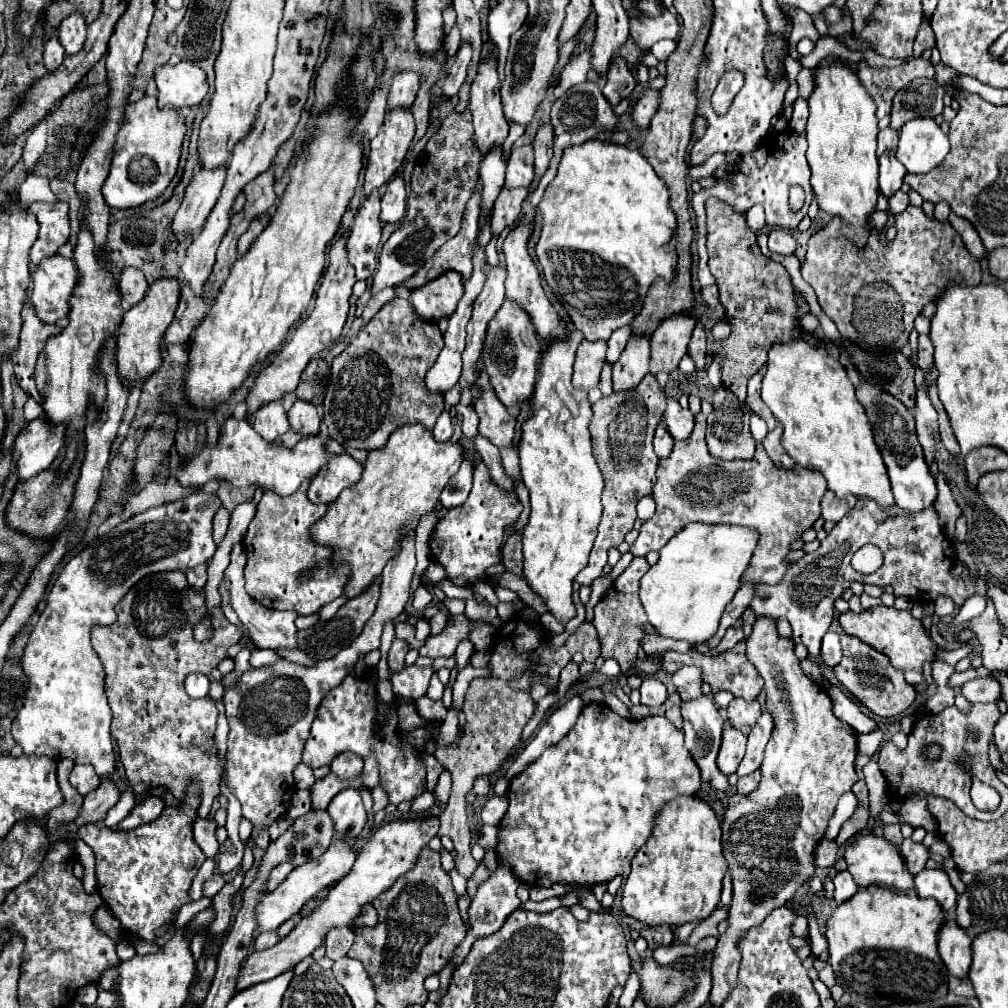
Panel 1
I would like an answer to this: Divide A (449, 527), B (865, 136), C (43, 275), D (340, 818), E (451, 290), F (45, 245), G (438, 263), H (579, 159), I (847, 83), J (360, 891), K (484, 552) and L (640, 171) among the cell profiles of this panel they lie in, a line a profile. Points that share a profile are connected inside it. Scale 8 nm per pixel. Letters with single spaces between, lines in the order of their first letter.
A K
B I
C
D
E
F
G
H L
J

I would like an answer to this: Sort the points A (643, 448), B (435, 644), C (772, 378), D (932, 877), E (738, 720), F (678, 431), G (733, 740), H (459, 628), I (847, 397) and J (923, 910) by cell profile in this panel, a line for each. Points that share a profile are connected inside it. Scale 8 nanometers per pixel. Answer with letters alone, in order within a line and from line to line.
A
B H
C I
D
E
F
G
J

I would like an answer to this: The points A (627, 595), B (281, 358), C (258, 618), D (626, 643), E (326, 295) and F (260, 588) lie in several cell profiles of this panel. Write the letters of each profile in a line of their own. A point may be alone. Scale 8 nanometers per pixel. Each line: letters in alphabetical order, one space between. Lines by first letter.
A D
B E
C
F

